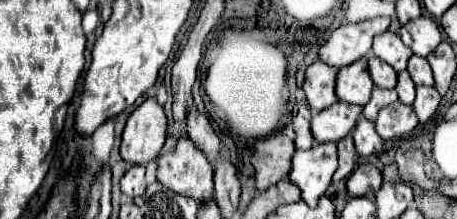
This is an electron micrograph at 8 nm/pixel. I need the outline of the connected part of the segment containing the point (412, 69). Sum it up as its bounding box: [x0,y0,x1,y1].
[408,56,434,86]

